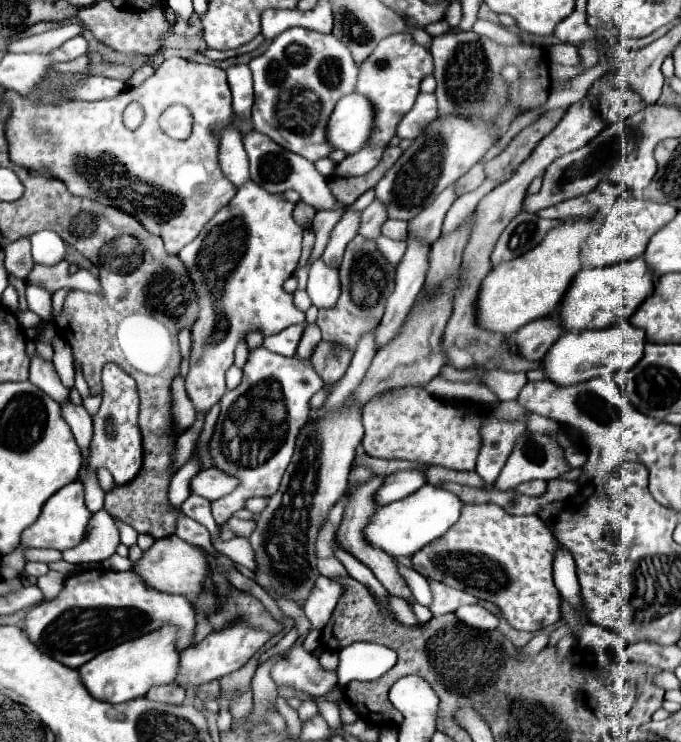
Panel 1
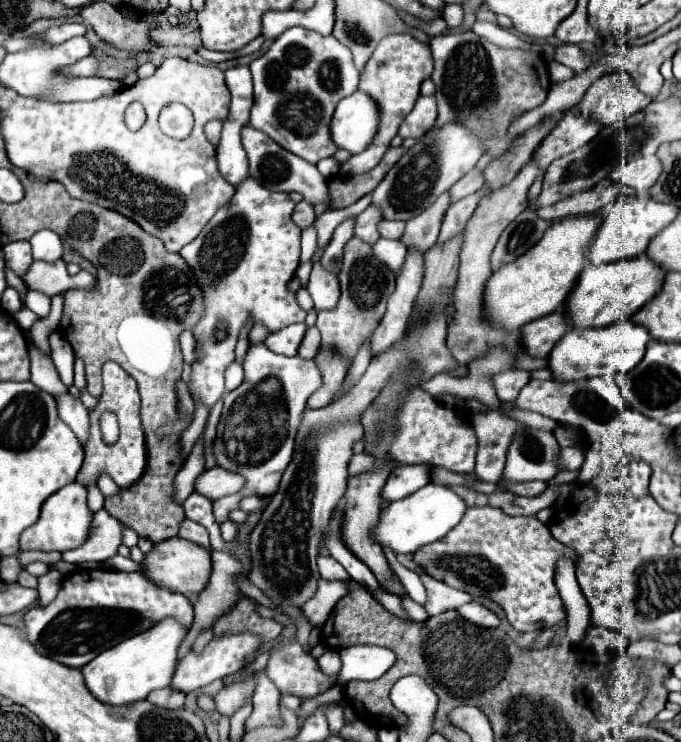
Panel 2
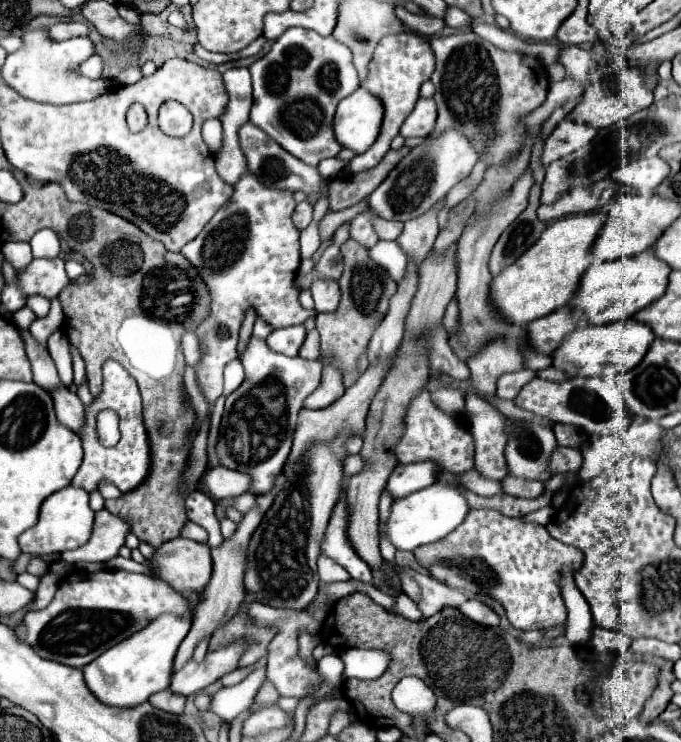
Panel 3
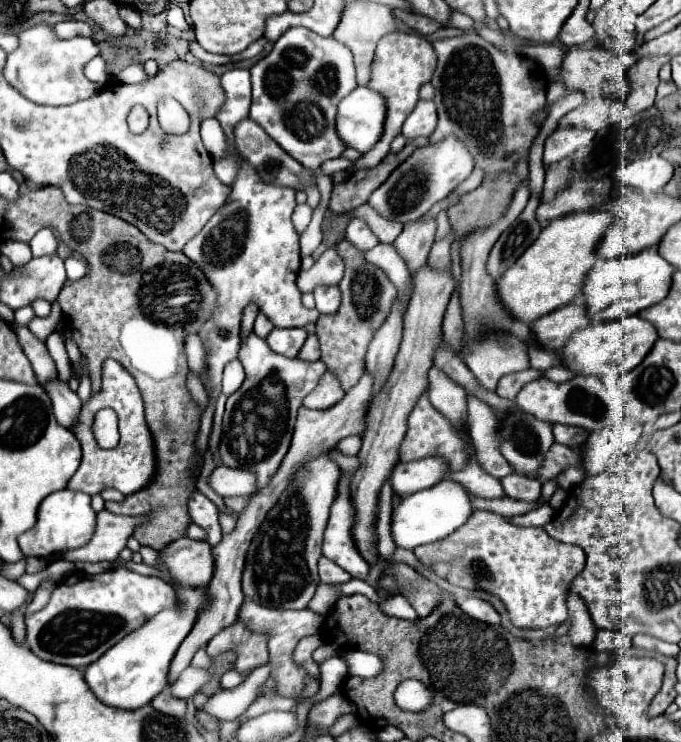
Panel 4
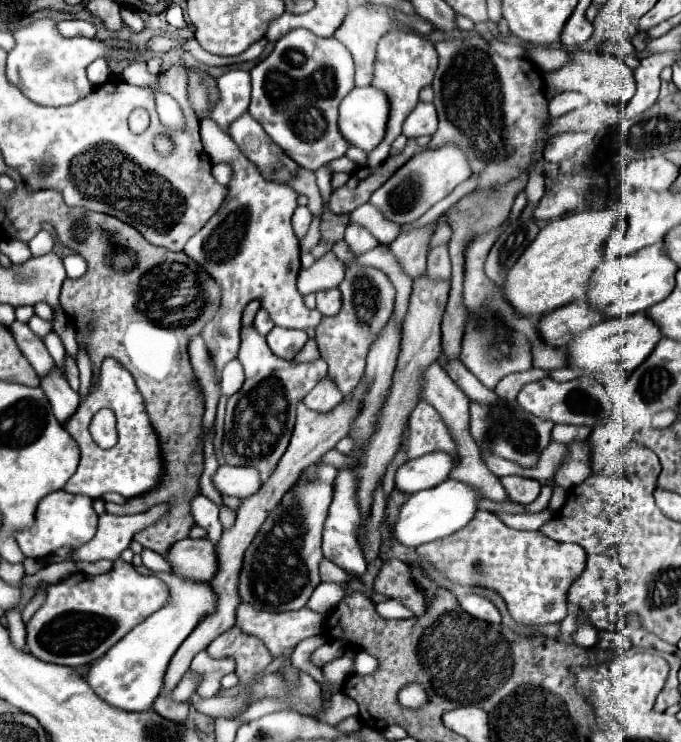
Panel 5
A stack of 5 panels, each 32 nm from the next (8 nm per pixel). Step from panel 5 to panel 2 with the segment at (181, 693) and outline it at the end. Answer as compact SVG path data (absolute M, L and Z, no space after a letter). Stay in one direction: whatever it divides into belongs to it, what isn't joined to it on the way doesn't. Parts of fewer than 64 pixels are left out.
M240 632L240 634L226 634L222 638L212 638L210 644L204 648L204 652L200 656L196 656L194 652L190 652L182 664L178 666L174 678L172 678L172 688L188 694L188 692L194 692L202 686L208 686L210 682L218 680L218 678L224 678L232 672L238 672L242 666L244 666L244 658L248 656L248 652L256 650L260 644L260 636L252 636L252 634L246 634L246 632Z

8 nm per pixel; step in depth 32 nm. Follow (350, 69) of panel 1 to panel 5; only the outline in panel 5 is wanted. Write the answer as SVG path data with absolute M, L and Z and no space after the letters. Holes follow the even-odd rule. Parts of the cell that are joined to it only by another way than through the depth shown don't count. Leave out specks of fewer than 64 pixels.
M298 28L280 38L272 54L252 70L252 102L248 112L298 166L318 170L342 158L350 148L338 130L338 104L352 88L354 64L344 44L336 38L320 38ZM310 90L320 90L320 96Z

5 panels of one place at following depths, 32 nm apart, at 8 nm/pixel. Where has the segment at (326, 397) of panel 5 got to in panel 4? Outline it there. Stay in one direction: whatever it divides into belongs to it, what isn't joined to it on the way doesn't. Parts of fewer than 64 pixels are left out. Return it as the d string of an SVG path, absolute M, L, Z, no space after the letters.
M328 370L328 372L320 378L318 386L304 398L302 404L304 404L306 408L312 408L312 410L328 410L328 408L332 408L334 404L338 404L338 402L342 400L340 392L344 392L344 390L340 388L336 376Z

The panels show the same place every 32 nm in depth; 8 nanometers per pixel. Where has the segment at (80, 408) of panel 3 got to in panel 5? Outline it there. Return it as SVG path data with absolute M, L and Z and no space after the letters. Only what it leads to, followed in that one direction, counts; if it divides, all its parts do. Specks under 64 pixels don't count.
M56 366L52 368L40 382L40 388L44 390L46 398L50 400L52 412L56 416L56 420L60 424L64 424L64 420L68 420L68 416L72 416L72 412L76 412L78 404L80 404L80 396L78 392L74 392L64 376L64 372Z

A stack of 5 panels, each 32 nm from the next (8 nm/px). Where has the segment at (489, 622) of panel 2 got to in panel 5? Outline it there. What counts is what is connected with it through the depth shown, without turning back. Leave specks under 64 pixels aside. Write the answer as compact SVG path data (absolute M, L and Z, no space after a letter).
M468 594L468 596L464 596L464 598L460 600L460 606L462 606L468 614L472 614L472 616L476 616L476 618L480 618L480 620L494 622L494 624L500 622L500 612L498 612L498 608L496 608L486 596Z

